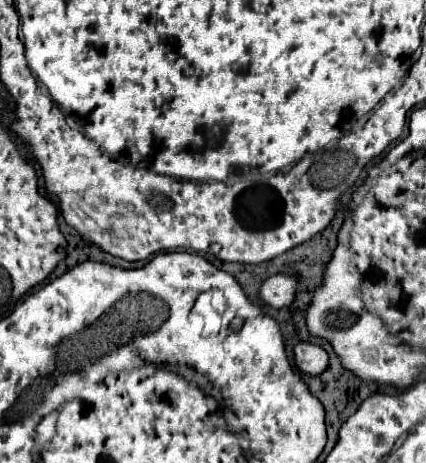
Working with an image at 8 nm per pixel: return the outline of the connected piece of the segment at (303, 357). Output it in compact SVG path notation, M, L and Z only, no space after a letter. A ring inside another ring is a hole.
M300 342L294 348L294 362L302 374L318 376L320 372L324 372L328 368L328 354L318 344Z

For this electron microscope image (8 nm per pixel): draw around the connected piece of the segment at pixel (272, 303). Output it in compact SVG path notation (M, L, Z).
M276 274L262 282L260 298L270 308L284 308L294 302L294 294L298 290L298 280L288 274Z

